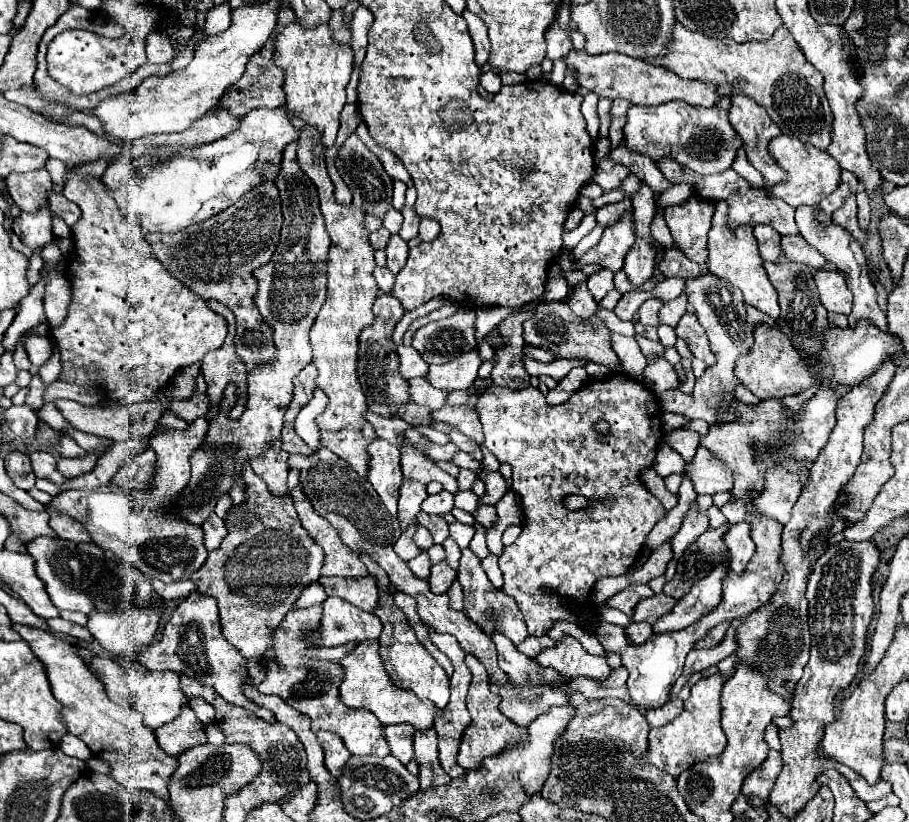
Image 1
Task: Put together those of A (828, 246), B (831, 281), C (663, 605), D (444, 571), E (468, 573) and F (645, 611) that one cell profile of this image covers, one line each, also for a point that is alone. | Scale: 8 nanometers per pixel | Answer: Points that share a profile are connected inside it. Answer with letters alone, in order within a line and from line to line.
A
B
C F
D
E

